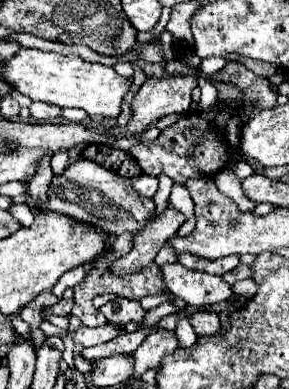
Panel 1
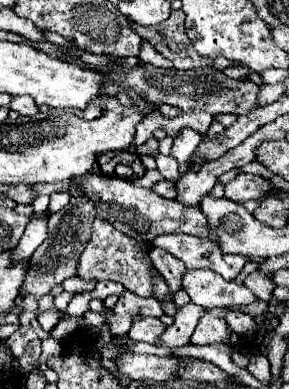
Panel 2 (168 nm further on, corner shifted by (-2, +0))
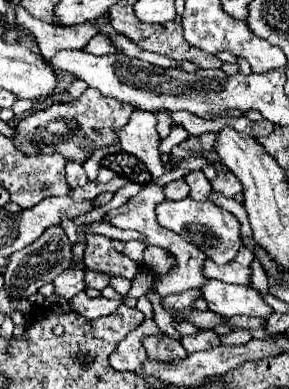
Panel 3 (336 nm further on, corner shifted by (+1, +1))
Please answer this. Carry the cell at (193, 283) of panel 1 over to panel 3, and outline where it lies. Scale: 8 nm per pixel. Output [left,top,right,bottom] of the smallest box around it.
[199,280,273,318]

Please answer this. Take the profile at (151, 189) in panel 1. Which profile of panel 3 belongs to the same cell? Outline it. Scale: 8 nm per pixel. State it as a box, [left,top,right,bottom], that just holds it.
[165,180,189,200]

